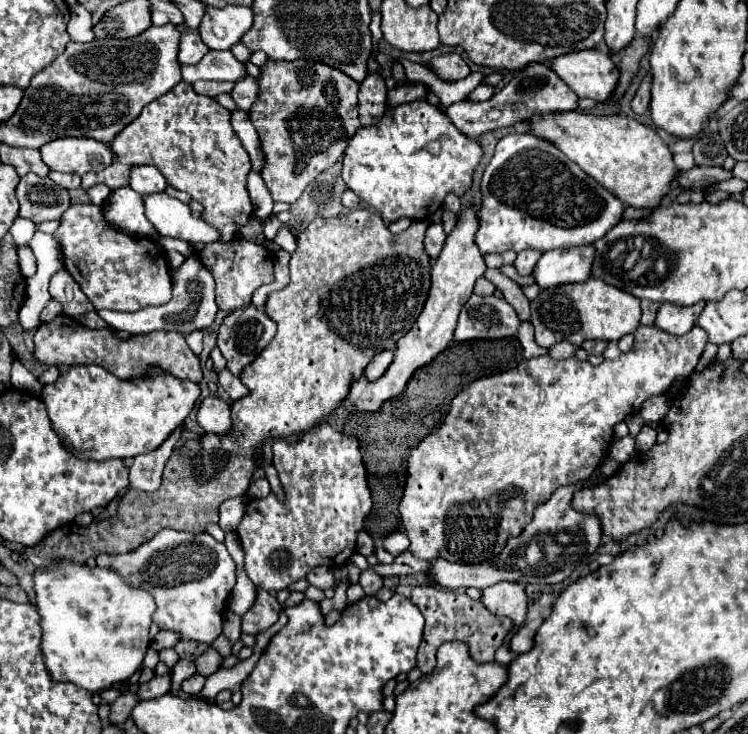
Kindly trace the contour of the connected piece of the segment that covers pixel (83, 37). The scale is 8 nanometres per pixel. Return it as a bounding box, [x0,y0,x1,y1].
[68,5,95,43]

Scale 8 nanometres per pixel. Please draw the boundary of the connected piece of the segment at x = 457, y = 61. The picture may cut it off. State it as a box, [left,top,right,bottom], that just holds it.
[428,53,470,81]

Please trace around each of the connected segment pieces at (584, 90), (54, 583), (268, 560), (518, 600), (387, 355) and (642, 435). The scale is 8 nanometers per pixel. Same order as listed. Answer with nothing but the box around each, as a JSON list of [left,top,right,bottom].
[[550,49,620,103],[34,561,156,693],[238,423,372,591],[482,581,528,625],[364,351,392,381],[636,425,656,451]]

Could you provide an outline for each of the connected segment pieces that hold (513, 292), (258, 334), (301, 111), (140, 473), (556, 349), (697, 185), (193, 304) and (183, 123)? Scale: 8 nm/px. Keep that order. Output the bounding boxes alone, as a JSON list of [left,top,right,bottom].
[[484,269,531,322],[218,303,276,375],[248,59,360,203],[130,429,180,491],[548,341,574,359],[676,167,732,189],[96,255,218,335],[82,81,254,245]]

